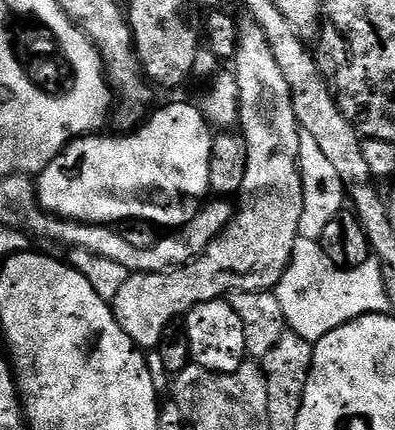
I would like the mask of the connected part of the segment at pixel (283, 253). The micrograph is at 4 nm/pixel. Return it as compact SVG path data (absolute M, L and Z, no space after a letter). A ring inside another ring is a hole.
M248 17L240 20L237 52L233 55L231 66L231 73L239 85L239 131L247 141L247 174L239 196L241 207L239 203L239 210L234 214L233 220L226 225L219 237L209 242L207 249L194 263L174 267L163 273L139 271L130 274L123 289L115 293L111 300L113 316L117 318L127 337L131 337L133 344L142 349L160 348L161 338L172 325L173 319L180 320L188 315L195 305L212 299L225 299L236 291L273 291L288 268L292 249L301 234L299 221L303 221L305 198L299 162L299 141L303 132L297 124L295 109L291 105L291 89L275 62L271 45L267 45L267 33L263 33L263 29L259 29L259 25Z

